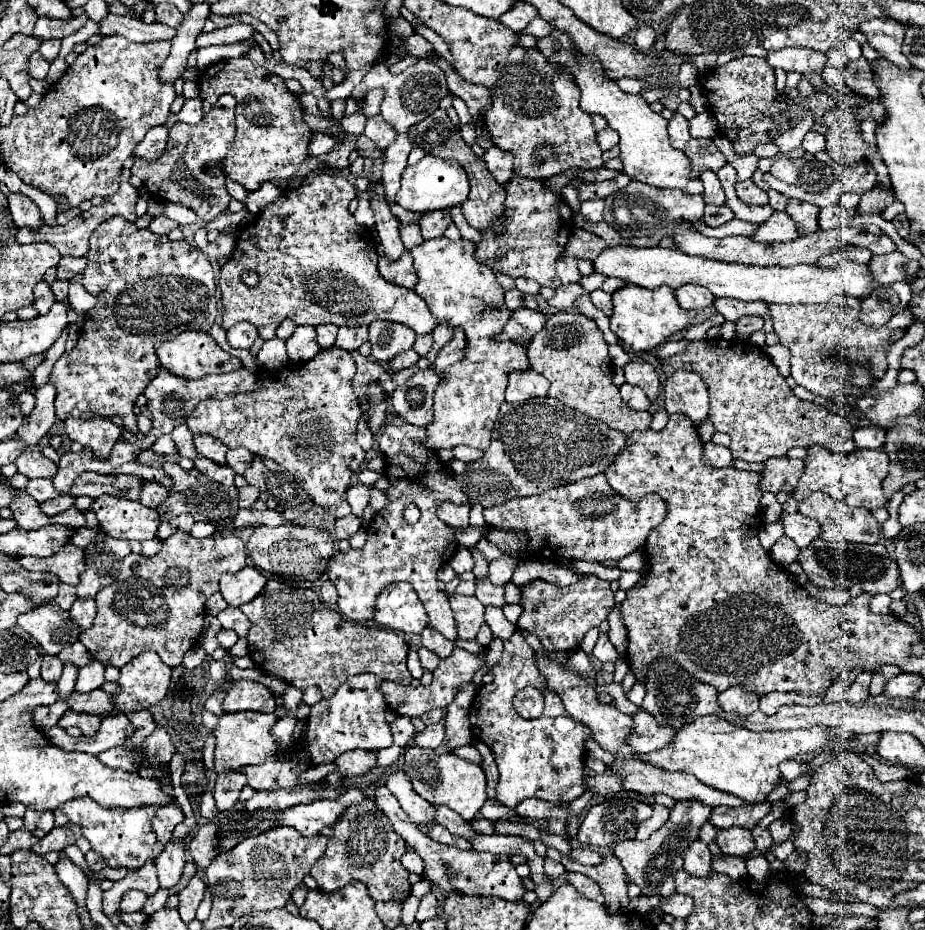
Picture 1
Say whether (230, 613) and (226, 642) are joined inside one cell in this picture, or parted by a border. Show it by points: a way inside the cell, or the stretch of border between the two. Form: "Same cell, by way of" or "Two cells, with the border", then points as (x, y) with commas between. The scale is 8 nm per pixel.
Two cells, with the border (222, 628), (235, 631), (235, 633), (237, 633), (237, 635), (240, 638)

